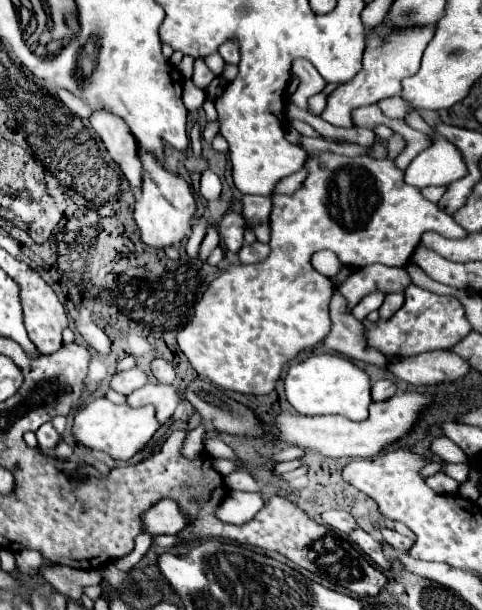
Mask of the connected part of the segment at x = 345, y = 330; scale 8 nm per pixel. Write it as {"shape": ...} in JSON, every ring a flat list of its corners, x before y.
{"shape":[[339,291,331,297,331,333,325,337,323,347,331,353,343,355,347,359,365,361,371,365,377,365,381,369,387,369,391,359,381,355,375,349,367,349,363,345,363,323,355,321,351,313,345,313,345,299]]}

